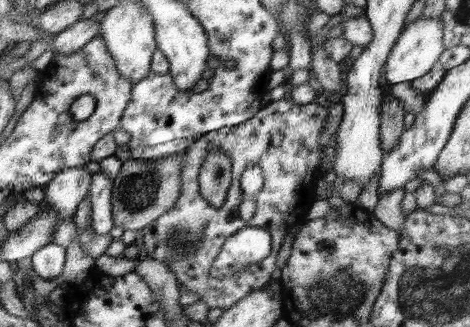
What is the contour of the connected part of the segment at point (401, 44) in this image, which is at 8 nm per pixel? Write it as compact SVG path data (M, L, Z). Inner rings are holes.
M420 16L408 23L396 39L388 59L384 63L384 78L389 84L405 82L409 85L416 78L428 74L446 49L443 43L442 19L440 17L421 18Z

